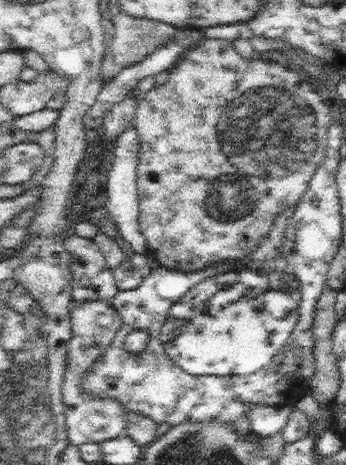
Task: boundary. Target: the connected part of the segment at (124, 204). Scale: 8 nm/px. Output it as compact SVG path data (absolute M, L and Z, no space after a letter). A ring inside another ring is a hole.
M131 126L127 132L117 142L115 142L115 163L110 171L107 182L107 205L110 217L117 223L124 239L130 243L137 253L149 255L150 243L144 234L141 225L142 207L139 197L139 156L141 156L142 140L140 139L139 129Z

